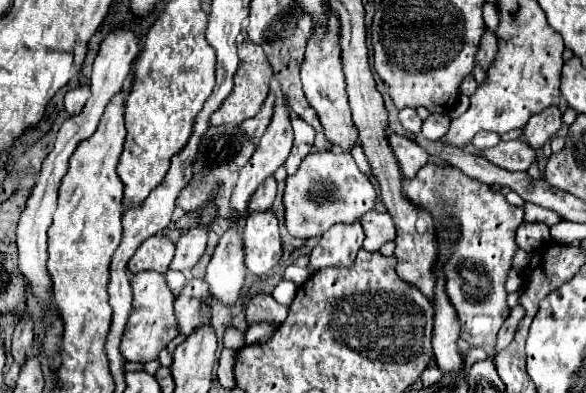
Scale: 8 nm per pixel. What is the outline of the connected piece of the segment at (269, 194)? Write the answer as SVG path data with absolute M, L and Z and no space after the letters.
M266 178L262 186L258 186L258 190L254 192L250 204L248 204L248 212L256 212L256 210L270 210L272 202L276 198L276 180L274 178Z

